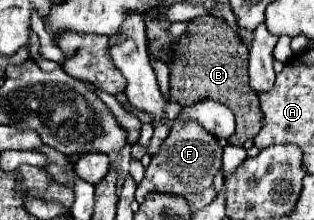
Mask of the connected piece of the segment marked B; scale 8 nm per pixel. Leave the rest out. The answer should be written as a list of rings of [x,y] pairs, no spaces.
[[[197,17],[189,23],[189,29],[179,37],[175,59],[169,63],[171,71],[171,95],[169,101],[191,105],[203,99],[211,99],[227,105],[237,119],[237,131],[229,139],[231,145],[243,145],[247,139],[253,139],[263,127],[263,115],[259,111],[257,95],[249,87],[247,75],[249,49],[237,33],[215,17]]]

